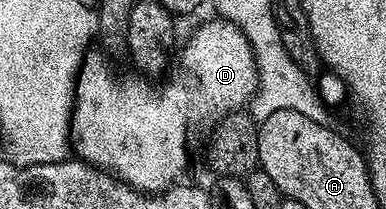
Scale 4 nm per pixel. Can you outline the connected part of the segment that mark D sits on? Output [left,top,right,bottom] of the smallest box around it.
[70,17,258,193]

